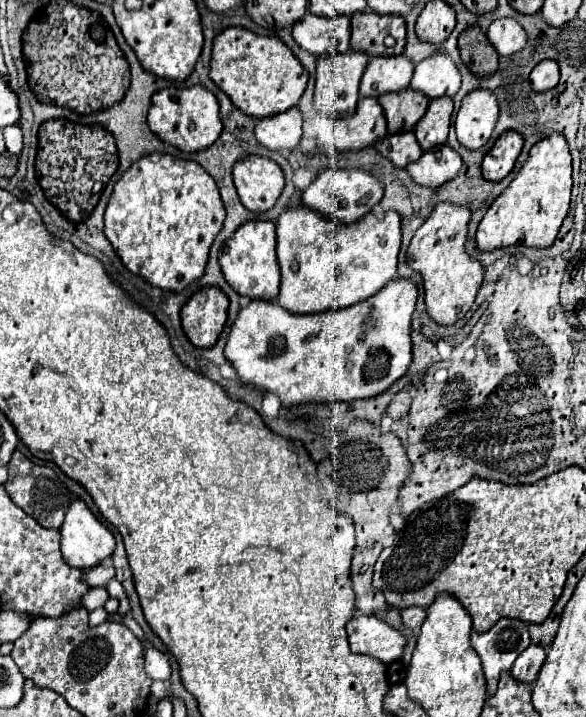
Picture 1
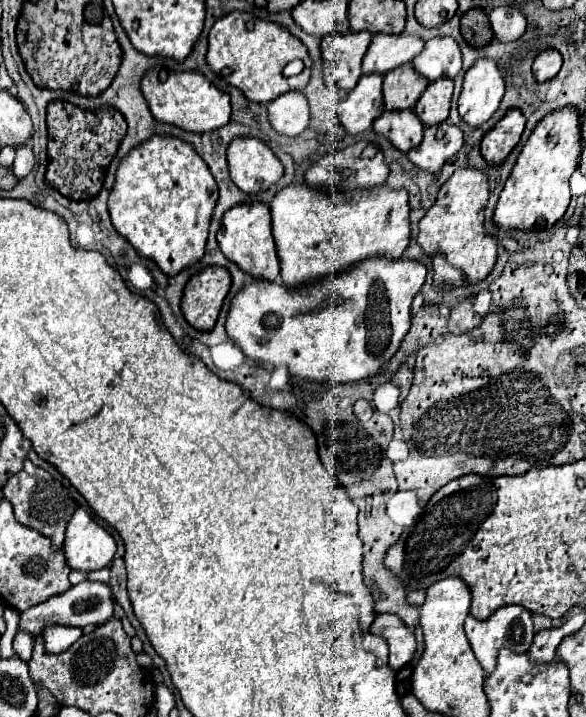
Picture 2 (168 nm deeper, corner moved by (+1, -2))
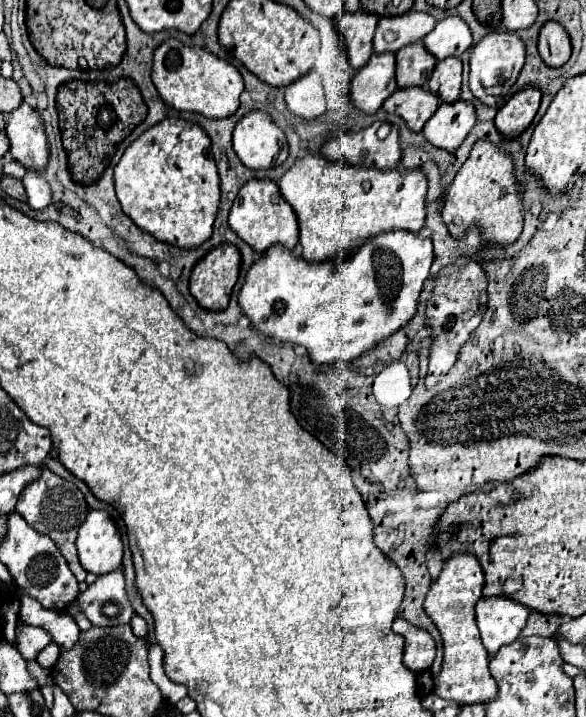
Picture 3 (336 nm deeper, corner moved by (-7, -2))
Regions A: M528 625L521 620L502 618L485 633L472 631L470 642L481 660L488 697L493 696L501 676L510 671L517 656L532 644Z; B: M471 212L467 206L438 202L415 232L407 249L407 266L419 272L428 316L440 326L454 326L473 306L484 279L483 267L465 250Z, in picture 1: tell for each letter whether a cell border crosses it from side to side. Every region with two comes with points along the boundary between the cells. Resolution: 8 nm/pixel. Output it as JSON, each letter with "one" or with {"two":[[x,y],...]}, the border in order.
{"A":"one","B":"one"}

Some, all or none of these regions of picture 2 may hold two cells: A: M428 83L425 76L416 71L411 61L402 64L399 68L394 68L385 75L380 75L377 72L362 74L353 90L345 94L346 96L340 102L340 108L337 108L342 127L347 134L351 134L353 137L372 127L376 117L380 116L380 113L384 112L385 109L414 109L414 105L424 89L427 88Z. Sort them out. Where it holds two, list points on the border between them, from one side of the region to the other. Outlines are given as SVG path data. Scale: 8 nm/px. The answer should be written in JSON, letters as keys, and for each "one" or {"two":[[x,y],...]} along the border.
{"A":{"two":[[383,75],[382,96],[385,108]]}}

